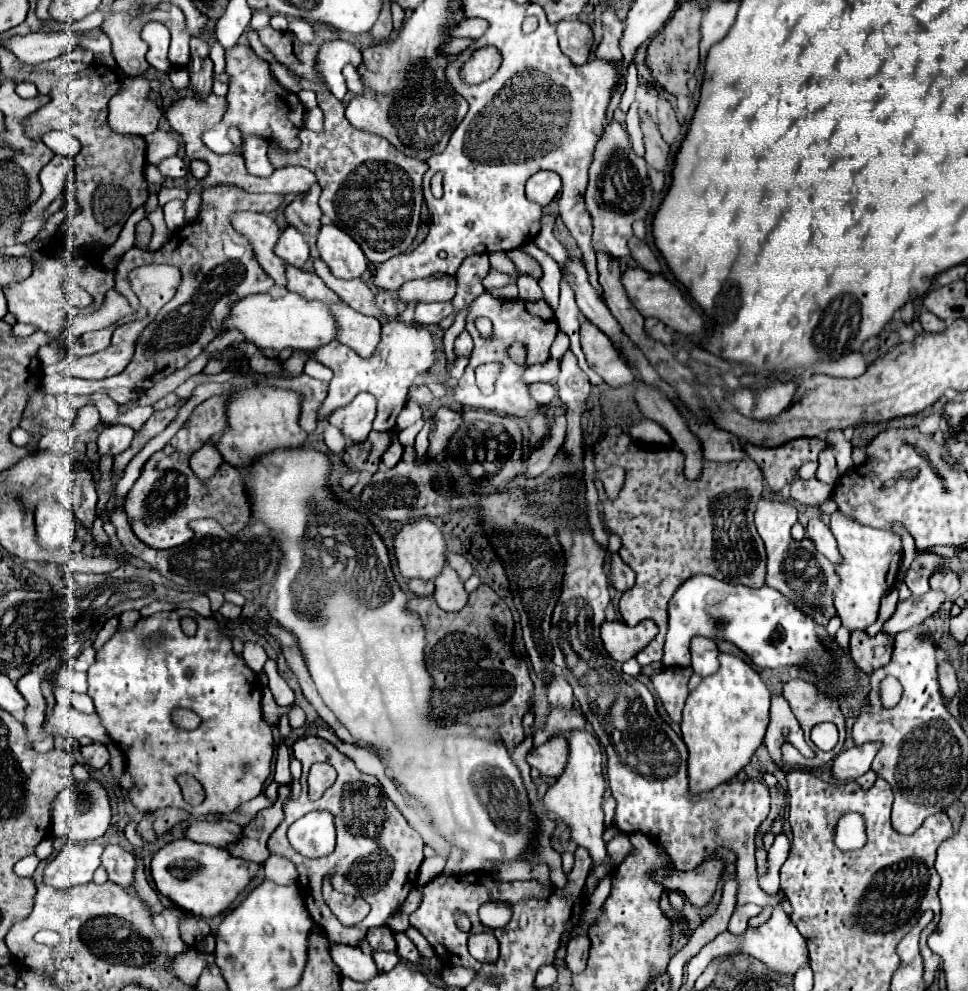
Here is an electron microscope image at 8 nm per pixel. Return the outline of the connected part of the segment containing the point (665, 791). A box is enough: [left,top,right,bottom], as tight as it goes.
[550,490,778,906]

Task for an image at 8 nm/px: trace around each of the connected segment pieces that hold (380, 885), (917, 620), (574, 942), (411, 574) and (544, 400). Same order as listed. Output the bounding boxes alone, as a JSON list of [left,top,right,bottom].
[[268,736,424,946],[882,590,946,636],[566,936,590,974],[394,518,446,580],[530,382,556,406]]

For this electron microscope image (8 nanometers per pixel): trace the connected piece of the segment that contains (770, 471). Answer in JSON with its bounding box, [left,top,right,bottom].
[748,438,832,492]

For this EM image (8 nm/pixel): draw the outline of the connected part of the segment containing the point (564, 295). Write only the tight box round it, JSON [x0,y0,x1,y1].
[556,280,604,385]

